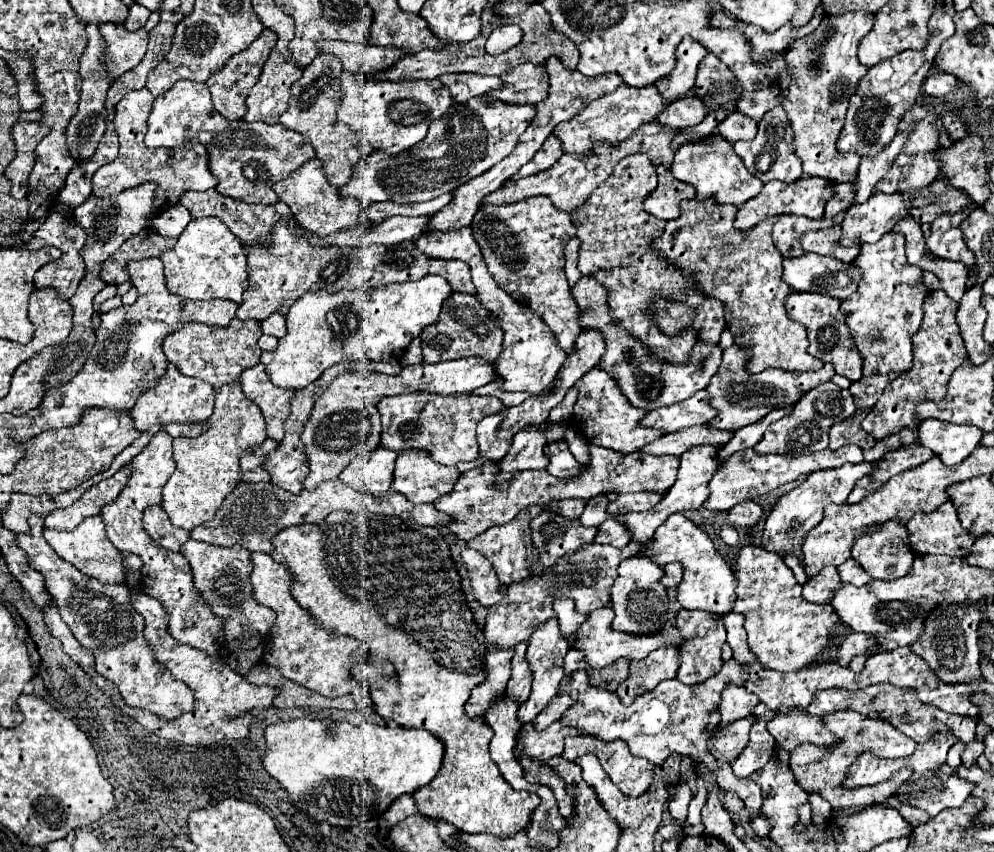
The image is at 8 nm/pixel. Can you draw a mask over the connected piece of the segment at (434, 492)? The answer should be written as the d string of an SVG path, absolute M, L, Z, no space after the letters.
M406 450L396 458L392 490L404 494L410 502L434 502L454 490L460 472L436 464L424 450Z

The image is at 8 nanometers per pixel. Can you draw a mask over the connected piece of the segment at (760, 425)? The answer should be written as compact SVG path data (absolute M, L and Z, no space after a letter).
M792 408L772 410L770 414L766 414L764 418L760 418L760 420L754 422L752 426L744 426L744 428L736 430L736 432L734 432L734 438L732 438L726 446L722 446L722 448L718 450L718 460L720 460L720 464L726 462L734 452L740 452L740 450L746 450L746 448L754 448L756 442L760 442L764 430L766 430L772 422L780 420L782 416L786 416L786 414L790 414L790 412L792 412Z

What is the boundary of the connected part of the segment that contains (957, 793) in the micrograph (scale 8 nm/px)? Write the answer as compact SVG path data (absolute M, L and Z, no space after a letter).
M928 772L928 774L914 774L896 796L916 808L926 810L930 816L940 814L944 808L960 808L964 800L972 794L972 782L960 778L954 772Z

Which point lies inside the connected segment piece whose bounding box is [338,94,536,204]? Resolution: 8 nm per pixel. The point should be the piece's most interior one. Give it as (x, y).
(470, 139)

